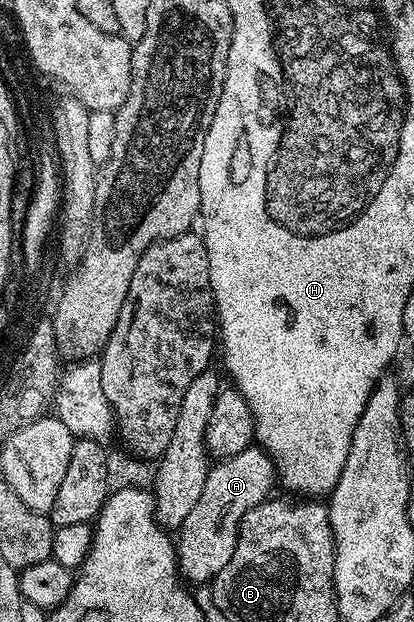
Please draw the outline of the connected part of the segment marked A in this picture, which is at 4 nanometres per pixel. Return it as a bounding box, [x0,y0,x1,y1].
[176,446,276,586]

